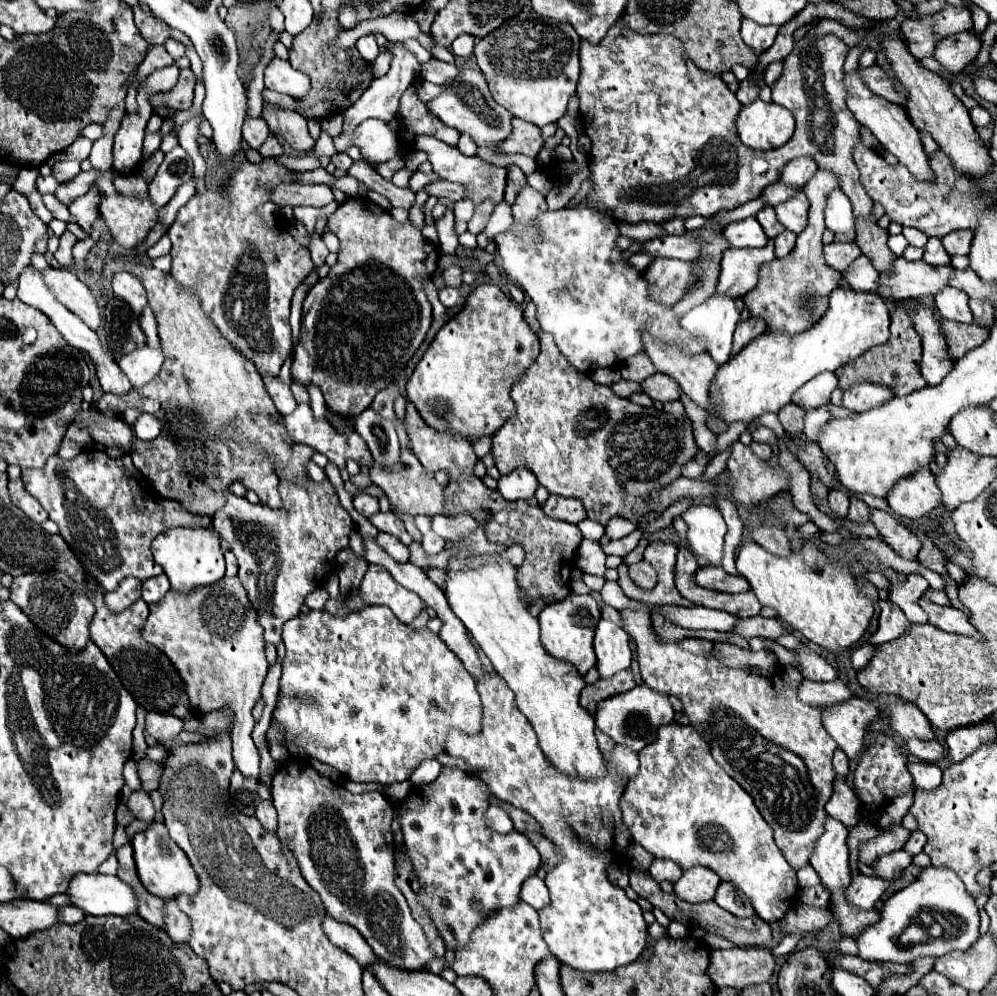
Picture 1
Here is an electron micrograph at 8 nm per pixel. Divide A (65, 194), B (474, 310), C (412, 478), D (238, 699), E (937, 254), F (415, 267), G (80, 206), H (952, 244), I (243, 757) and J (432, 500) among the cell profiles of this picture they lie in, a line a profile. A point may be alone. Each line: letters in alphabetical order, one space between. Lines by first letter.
A
B
C J
D I
E
F
G
H

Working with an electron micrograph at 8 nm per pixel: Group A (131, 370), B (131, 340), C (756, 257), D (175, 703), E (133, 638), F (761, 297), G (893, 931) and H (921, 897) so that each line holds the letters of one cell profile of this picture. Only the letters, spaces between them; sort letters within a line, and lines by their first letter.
A
B
C
D E
F
G H

